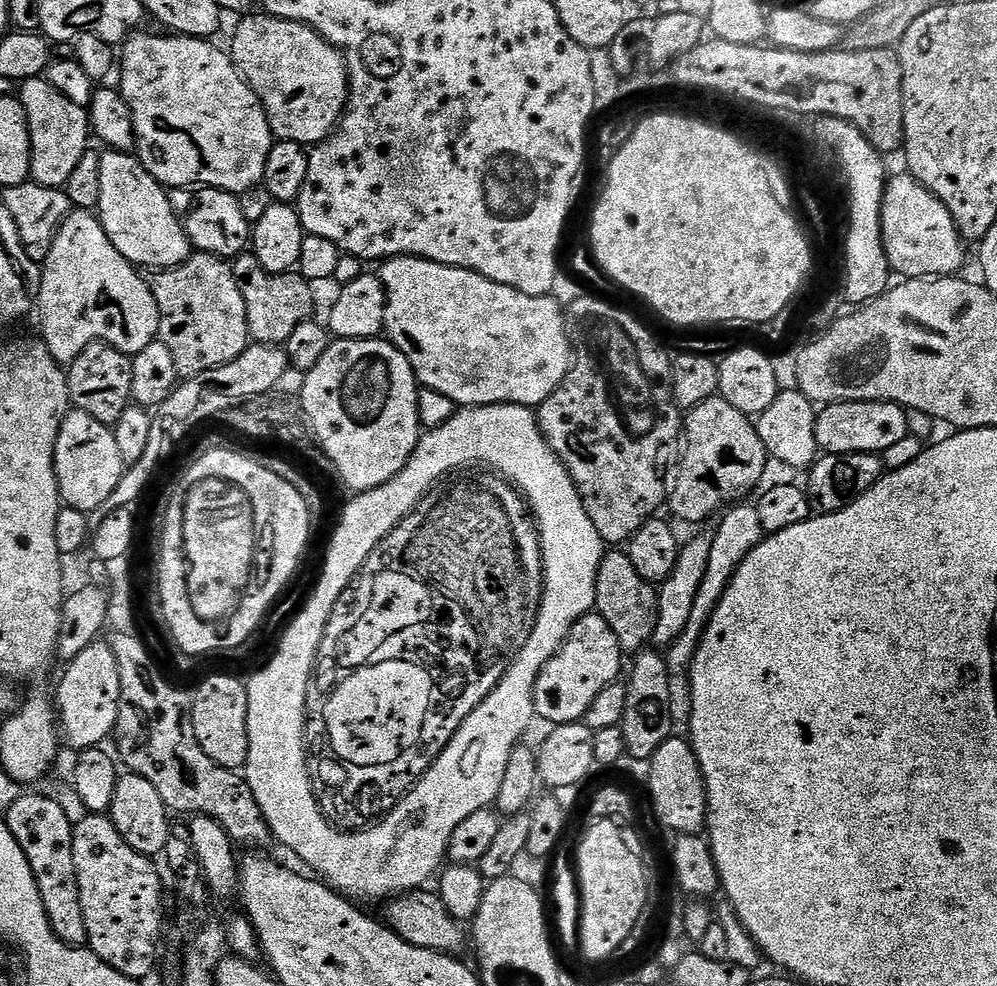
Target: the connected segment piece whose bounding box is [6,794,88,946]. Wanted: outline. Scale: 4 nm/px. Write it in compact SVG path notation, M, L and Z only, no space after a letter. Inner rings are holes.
M22 794L6 810L6 819L10 826L10 834L18 838L18 846L22 846L22 854L26 854L26 862L30 862L30 870L38 882L38 890L42 894L42 902L46 906L46 914L50 918L50 926L66 943L73 946L87 945L86 922L82 918L82 906L78 894L78 882L74 870L74 850L72 849L73 820L66 818L66 810L62 810L59 799L48 796L28 796Z

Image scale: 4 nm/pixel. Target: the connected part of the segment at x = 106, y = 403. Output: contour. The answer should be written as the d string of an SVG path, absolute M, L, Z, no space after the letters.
M95 340L72 364L67 365L68 398L71 407L78 412L90 414L90 418L98 418L98 422L109 426L116 424L123 411L133 403L132 357L122 350L105 344L103 340Z

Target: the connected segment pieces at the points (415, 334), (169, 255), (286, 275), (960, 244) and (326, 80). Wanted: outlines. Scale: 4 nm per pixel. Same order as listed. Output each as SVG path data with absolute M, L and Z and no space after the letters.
M393 256L392 259L383 261L379 265L378 275L380 277L381 284L384 285L384 293L386 294L386 314L384 315L384 332L386 333L387 339L391 342L394 347L399 350L405 356L406 359L410 362L410 366L416 372L417 381L423 387L429 388L430 390L438 390L438 394L446 394L446 398L450 398L456 405L463 406L466 408L477 408L478 406L486 406L487 404L517 404L523 408L531 408L533 410L539 409L539 406L542 402L546 402L546 398L550 398L550 394L554 394L554 390L560 388L560 383L566 378L566 374L572 369L572 357L574 355L574 349L572 347L572 342L570 339L570 333L566 323L566 312L560 304L555 300L555 295L549 294L546 296L531 296L530 294L522 294L518 290L514 290L510 286L502 286L498 282L494 282L490 278L486 278L482 274L477 272L471 272L465 268L451 268L445 264L439 264L433 260L423 260L417 256Z
M104 150L100 152L100 165L102 194L98 215L110 242L114 242L114 250L140 270L173 268L186 262L194 249L174 214L171 195L142 166L140 157L132 152Z
M241 254L231 261L234 282L242 290L242 302L246 302L248 335L258 344L283 345L302 326L302 322L313 319L313 285L295 271L268 272L256 261L255 255Z
M911 174L889 179L884 186L880 211L880 237L888 267L897 277L918 280L954 276L964 264L966 241L956 228L950 210L926 191Z
M267 14L252 15L245 15L241 19L245 20L237 26L236 33L232 36L230 55L233 64L262 102L276 140L289 140L305 146L320 144L331 132L336 131L336 126L348 107L350 81L344 53L339 52L330 42L326 42L326 38L319 36L308 24Z

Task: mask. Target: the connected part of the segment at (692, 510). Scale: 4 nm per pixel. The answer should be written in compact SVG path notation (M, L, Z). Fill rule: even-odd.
M719 394L711 396L683 417L682 451L666 492L667 511L672 511L678 519L685 520L688 524L700 524L712 515L715 517L721 510L748 498L752 491L755 493L761 487L760 479L768 464L770 465L768 451L766 446L762 446L762 438L758 438L758 430L750 417L742 414L742 410L734 410L734 406L730 406L730 402L726 402Z

